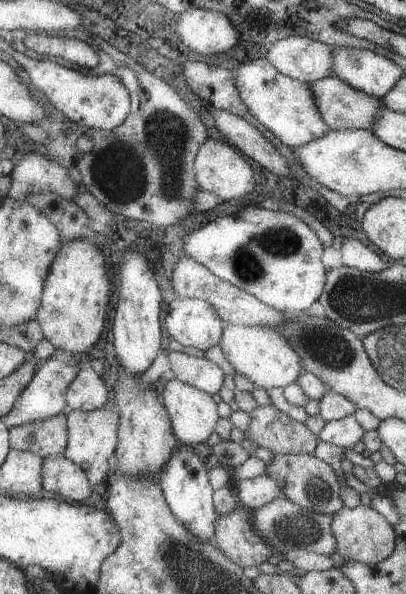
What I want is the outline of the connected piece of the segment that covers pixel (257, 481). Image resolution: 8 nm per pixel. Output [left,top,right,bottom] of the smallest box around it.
[234,475,284,510]

